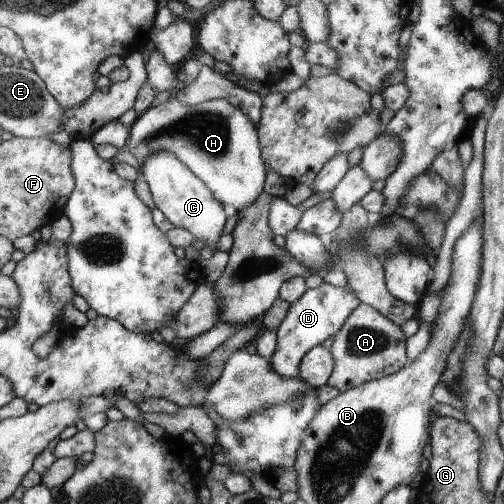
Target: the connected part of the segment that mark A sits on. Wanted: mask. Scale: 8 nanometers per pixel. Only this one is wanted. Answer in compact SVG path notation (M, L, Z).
M359 303L333 335L329 348L334 365L326 385L343 392L367 381L393 374L409 363L405 355L405 336L375 307Z

